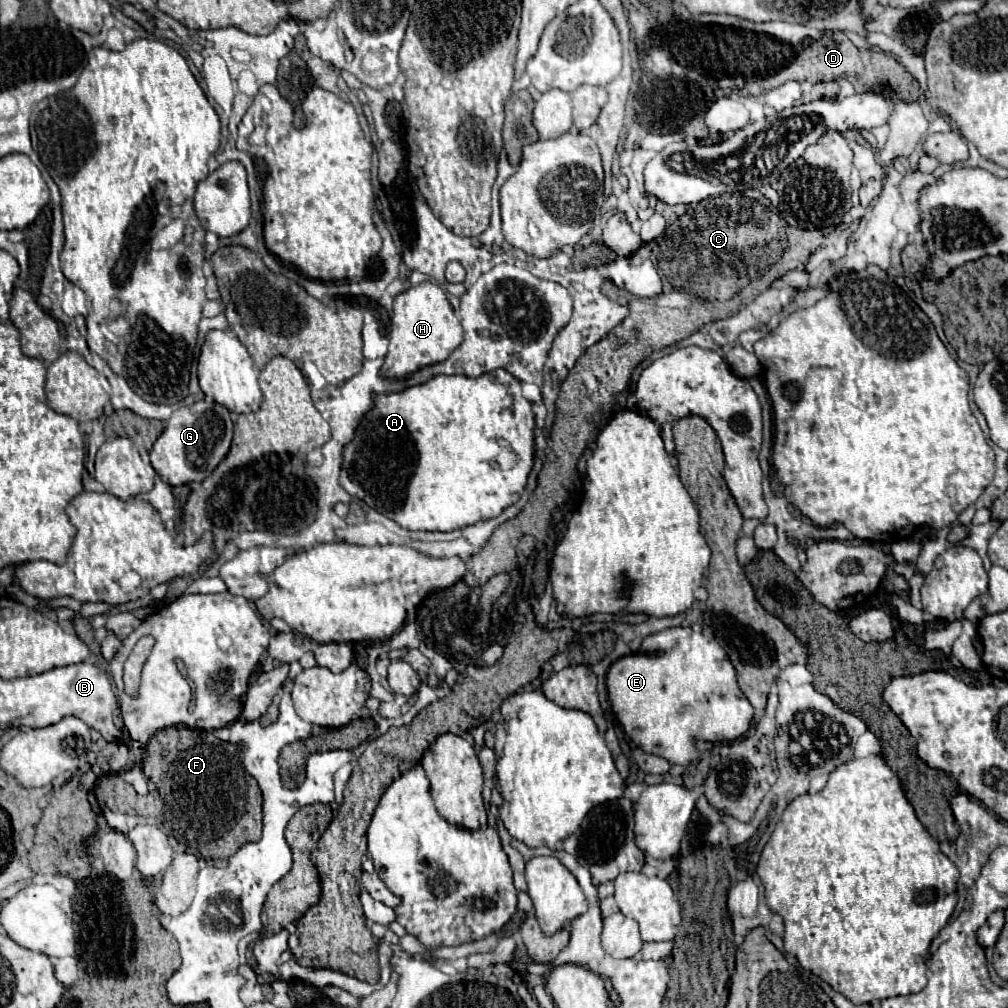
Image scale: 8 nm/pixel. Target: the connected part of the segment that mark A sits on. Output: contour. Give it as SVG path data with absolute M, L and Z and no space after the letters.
M497 369L479 377L465 375L437 375L425 383L407 387L399 393L373 393L373 409L365 413L359 427L355 429L355 437L343 447L343 463L341 463L341 487L361 501L365 501L371 509L381 515L397 521L401 527L409 531L453 531L467 525L473 525L481 519L497 517L505 507L519 501L521 491L525 489L527 475L533 467L533 425L535 415L531 411L531 403L521 395L521 383L507 371Z

